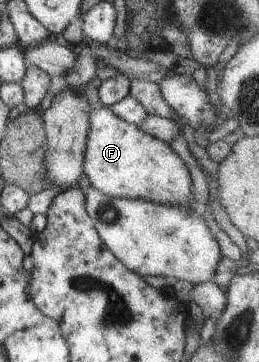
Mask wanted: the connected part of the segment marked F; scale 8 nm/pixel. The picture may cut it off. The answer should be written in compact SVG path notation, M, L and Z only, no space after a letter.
M100 101L91 105L91 125L84 154L83 172L91 186L107 196L134 198L164 205L194 205L192 180L184 161L168 142L126 123Z

